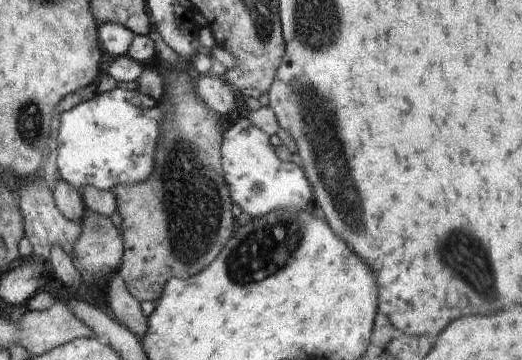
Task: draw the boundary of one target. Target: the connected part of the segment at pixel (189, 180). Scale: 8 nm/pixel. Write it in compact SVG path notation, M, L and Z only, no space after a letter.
M184 68L179 73L173 70L169 79L167 79L166 74L162 77L164 79L163 94L169 92L172 95L172 100L170 102L160 102L160 108L164 113L164 119L161 123L164 132L156 152L154 153L155 171L151 173L151 179L147 179L147 181L142 181L138 184L131 184L130 186L115 186L112 189L117 200L117 210L122 217L122 236L124 241L124 252L122 260L117 267L117 273L123 278L129 293L140 302L151 301L151 303L155 304L161 297L162 289L170 279L187 279L198 274L199 271L203 271L203 267L207 267L211 261L217 259L217 255L221 253L221 249L223 249L223 247L227 245L227 241L231 239L231 235L233 235L233 227L235 227L235 221L233 221L233 215L231 215L231 207L233 207L233 203L222 172L220 147L222 144L221 134L223 128L219 120L220 117L205 105L198 96L198 92L195 90L193 91L191 79L186 72L187 70Z

